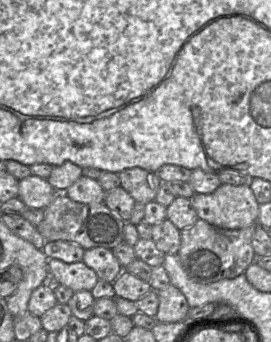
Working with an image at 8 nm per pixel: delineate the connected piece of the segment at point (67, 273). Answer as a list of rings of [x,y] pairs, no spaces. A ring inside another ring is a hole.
[[[48,259],[48,272],[51,272],[60,285],[74,292],[91,291],[99,278],[95,271],[83,262],[66,263],[58,259]]]

